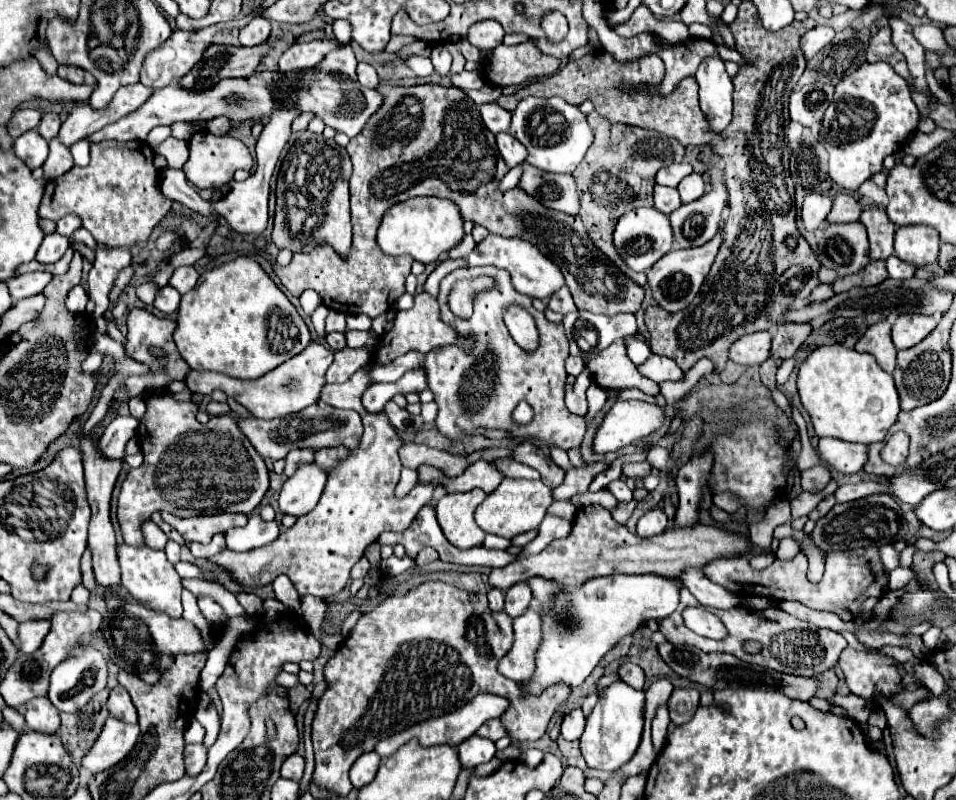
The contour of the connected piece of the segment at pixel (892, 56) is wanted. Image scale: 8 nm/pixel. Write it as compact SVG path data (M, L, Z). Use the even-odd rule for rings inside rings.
M881 27L869 41L869 49L867 49L867 61L869 63L877 63L877 61L885 61L889 65L893 65L893 69L905 77L909 81L909 71L907 71L907 63L905 57L895 49L895 45L891 43L891 29L889 27Z

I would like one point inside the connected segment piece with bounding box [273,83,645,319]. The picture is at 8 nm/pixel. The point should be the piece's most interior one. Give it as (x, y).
(427, 139)

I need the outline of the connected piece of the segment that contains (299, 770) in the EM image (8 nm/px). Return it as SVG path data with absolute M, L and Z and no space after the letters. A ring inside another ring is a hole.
M293 753L293 755L289 755L289 757L283 761L281 777L299 783L301 777L303 777L303 771L305 771L305 759L303 759L299 753Z

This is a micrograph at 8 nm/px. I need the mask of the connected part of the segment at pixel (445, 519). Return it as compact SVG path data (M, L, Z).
M471 489L467 493L447 493L437 501L439 525L455 547L471 549L483 543L485 531L475 523L473 513L485 497L483 489Z

